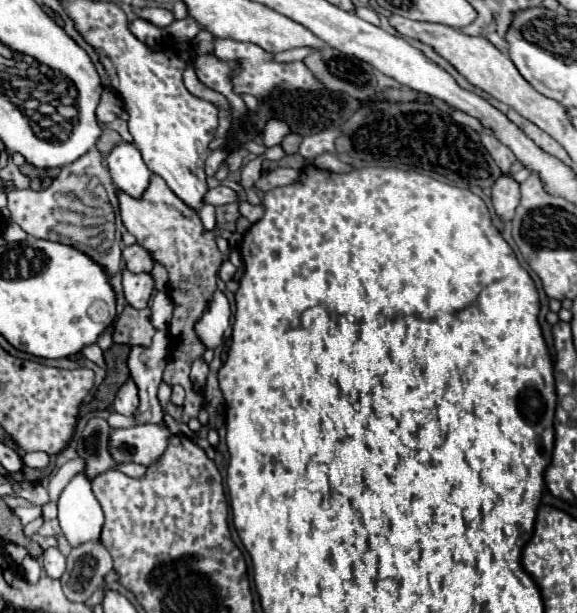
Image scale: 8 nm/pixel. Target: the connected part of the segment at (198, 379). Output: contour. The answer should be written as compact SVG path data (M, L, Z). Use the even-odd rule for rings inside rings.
M197 358L193 362L193 368L191 368L191 380L193 380L193 388L195 390L203 390L205 388L207 374L209 374L209 366L203 362L203 358Z

